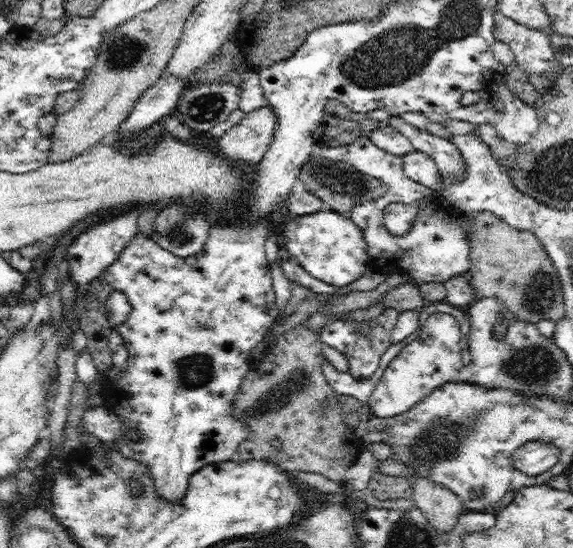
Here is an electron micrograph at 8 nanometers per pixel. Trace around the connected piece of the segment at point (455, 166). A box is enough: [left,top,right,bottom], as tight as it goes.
[387,115,466,180]

